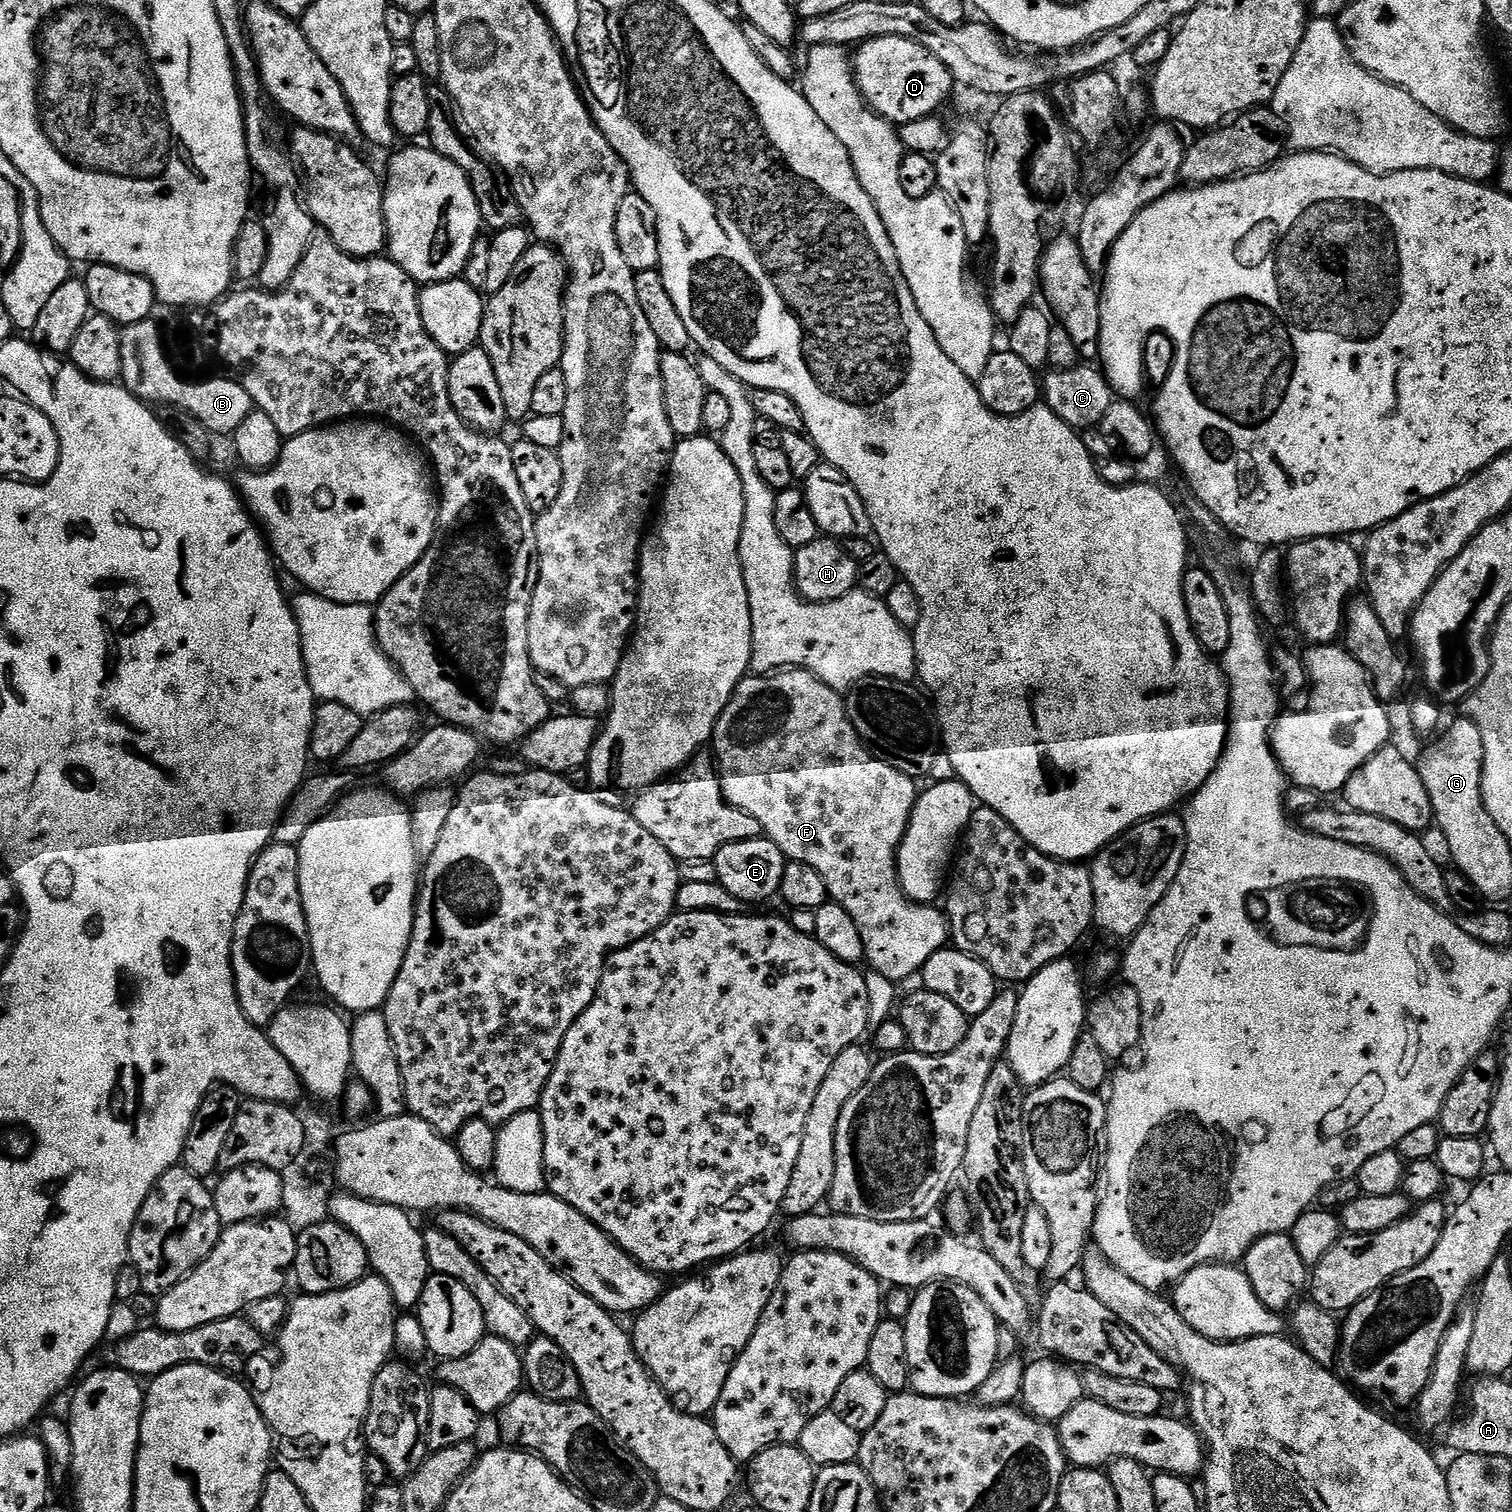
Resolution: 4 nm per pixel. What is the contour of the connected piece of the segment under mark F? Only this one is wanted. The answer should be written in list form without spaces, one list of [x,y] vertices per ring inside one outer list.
[[[781,670],[771,674],[749,674],[740,681],[736,692],[730,698],[726,710],[716,723],[716,729],[712,732],[710,741],[711,751],[720,778],[720,788],[724,792],[724,798],[733,808],[741,808],[746,814],[750,814],[760,823],[763,835],[784,851],[788,860],[806,862],[806,866],[814,866],[818,874],[822,874],[822,882],[826,882],[828,895],[835,903],[840,904],[854,918],[858,930],[862,934],[864,943],[864,955],[867,967],[871,971],[882,974],[894,982],[908,980],[917,975],[921,968],[926,966],[930,954],[934,954],[938,949],[945,947],[950,940],[950,925],[947,915],[943,911],[939,912],[939,907],[930,904],[916,904],[908,899],[908,895],[900,889],[900,879],[896,873],[896,852],[900,849],[908,823],[912,817],[912,811],[916,805],[918,795],[917,781],[913,777],[902,774],[902,770],[894,770],[885,760],[879,760],[871,752],[868,745],[860,739],[860,735],[854,730],[854,726],[848,717],[848,706],[845,697],[836,692],[826,682],[822,682],[813,672],[803,670]]]

